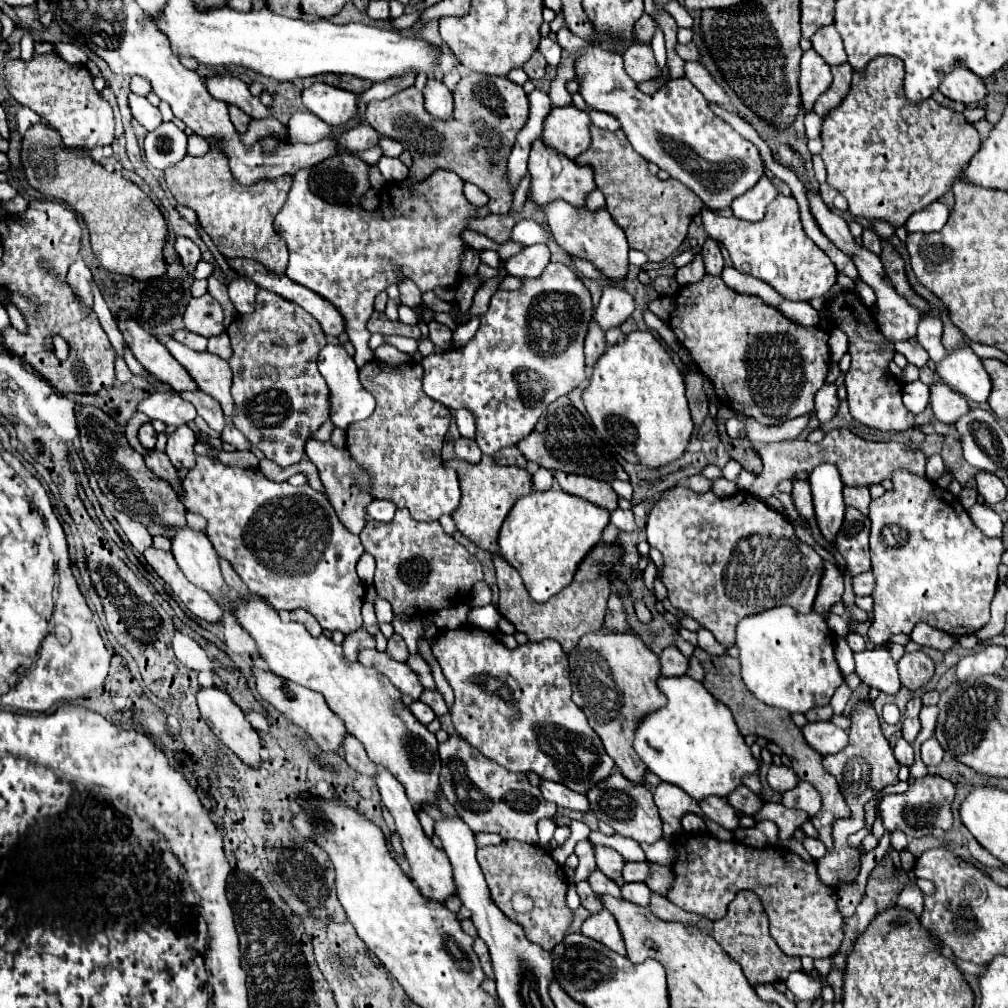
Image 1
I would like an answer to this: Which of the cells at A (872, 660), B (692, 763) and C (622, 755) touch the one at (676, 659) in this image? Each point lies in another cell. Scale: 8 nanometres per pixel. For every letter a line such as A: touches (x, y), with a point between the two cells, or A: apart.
A: apart
B: touches (673, 676)
C: touches (660, 665)

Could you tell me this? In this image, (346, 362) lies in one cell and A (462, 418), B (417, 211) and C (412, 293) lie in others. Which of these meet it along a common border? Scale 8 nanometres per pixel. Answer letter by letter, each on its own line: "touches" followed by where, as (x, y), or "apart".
A: apart
B: touches (355, 362)
C: apart

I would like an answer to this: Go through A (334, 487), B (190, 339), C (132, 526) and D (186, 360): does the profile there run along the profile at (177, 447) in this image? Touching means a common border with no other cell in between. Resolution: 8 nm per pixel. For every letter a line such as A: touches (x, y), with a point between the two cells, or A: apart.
A: apart
B: apart
C: apart
D: apart

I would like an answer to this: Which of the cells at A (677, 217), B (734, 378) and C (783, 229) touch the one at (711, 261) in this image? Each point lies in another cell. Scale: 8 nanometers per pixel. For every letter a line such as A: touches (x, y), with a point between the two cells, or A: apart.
A: apart
B: touches (713, 275)
C: touches (715, 240)

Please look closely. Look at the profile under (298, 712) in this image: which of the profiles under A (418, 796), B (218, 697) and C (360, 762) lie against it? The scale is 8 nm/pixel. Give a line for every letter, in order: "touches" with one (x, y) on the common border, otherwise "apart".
A: touches (312, 690)
B: apart
C: touches (343, 742)

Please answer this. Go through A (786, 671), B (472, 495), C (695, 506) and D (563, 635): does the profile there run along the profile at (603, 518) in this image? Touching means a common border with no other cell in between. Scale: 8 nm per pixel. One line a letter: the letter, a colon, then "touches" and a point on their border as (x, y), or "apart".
A: apart
B: touches (505, 518)
C: apart
D: touches (525, 585)

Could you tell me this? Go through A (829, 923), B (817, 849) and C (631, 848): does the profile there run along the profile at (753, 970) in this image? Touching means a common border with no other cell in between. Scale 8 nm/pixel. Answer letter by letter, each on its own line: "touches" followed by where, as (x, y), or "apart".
A: touches (726, 913)
B: apart
C: apart

